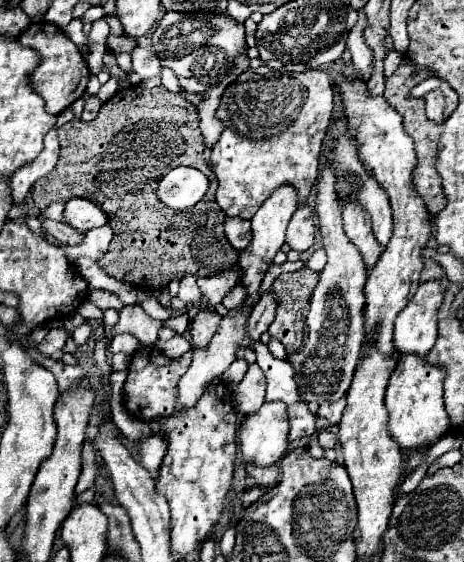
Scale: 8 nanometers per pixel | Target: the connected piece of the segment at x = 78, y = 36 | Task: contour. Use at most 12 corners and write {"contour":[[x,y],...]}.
{"contour":[[80,19],[66,25],[64,33],[82,47],[90,47],[88,35],[80,29]]}

